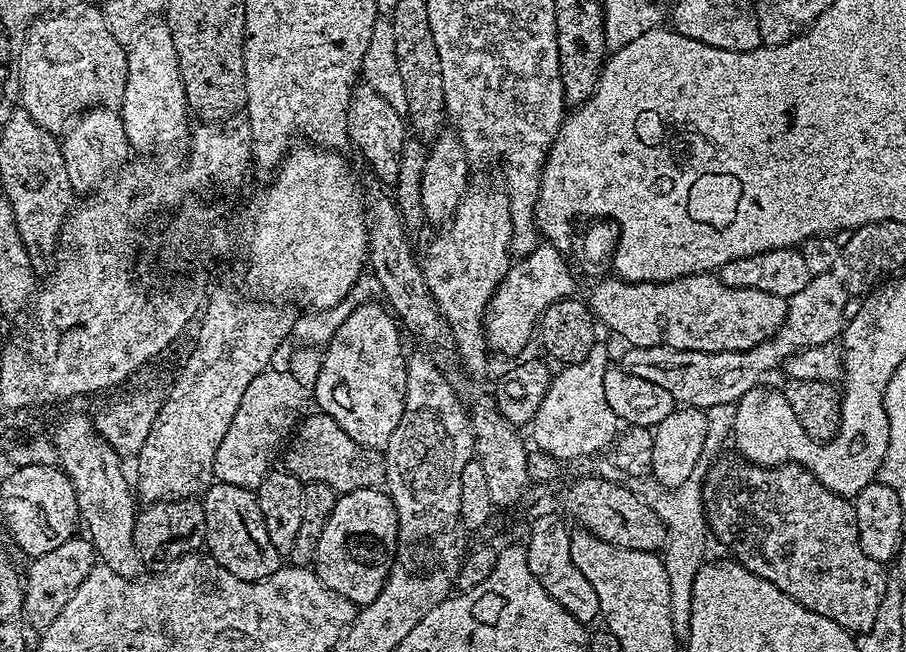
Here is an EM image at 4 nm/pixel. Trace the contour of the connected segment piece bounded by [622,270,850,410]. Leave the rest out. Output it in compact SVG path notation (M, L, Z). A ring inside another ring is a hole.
M824 270L813 275L808 285L787 297L788 313L784 324L772 339L741 352L691 352L666 348L664 345L629 347L622 360L622 367L646 382L654 382L662 390L667 390L677 405L707 410L723 404L736 404L747 392L757 387L760 380L771 368L779 369L788 356L801 352L804 348L835 341L846 324L844 311L850 299L848 288L835 276L835 271Z

